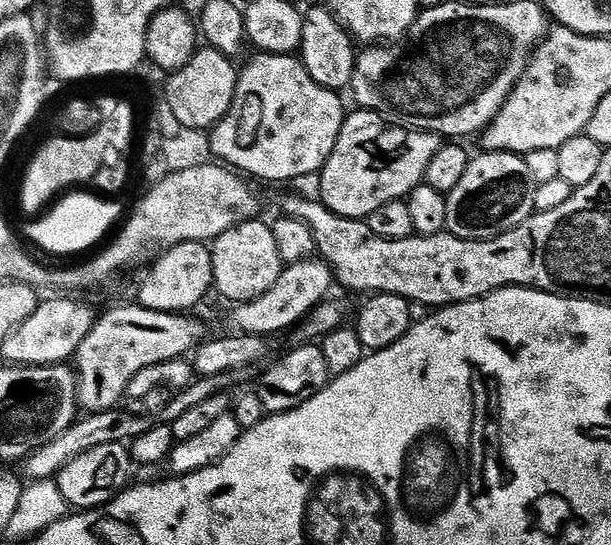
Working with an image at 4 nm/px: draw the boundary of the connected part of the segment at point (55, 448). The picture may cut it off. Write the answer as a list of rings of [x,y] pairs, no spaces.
[[[117,408],[77,417],[69,430],[62,432],[56,439],[38,448],[23,459],[22,467],[24,466],[25,474],[23,474],[23,477],[28,482],[47,482],[55,479],[57,474],[62,472],[72,460],[76,460],[82,453],[104,444],[130,442],[140,437],[140,435],[146,434],[156,425],[155,417],[149,416],[145,412],[134,415],[122,411]]]

